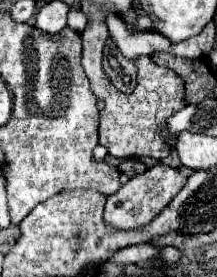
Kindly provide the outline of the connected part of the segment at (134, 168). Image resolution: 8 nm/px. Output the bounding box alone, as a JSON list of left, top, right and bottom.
[119,159,147,177]

